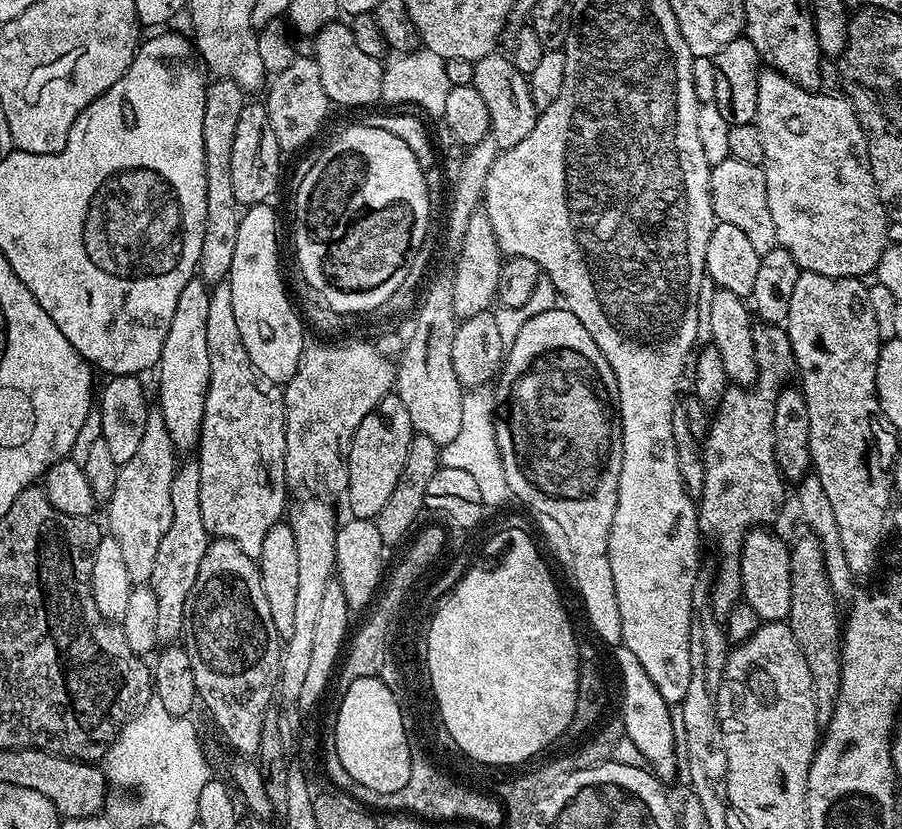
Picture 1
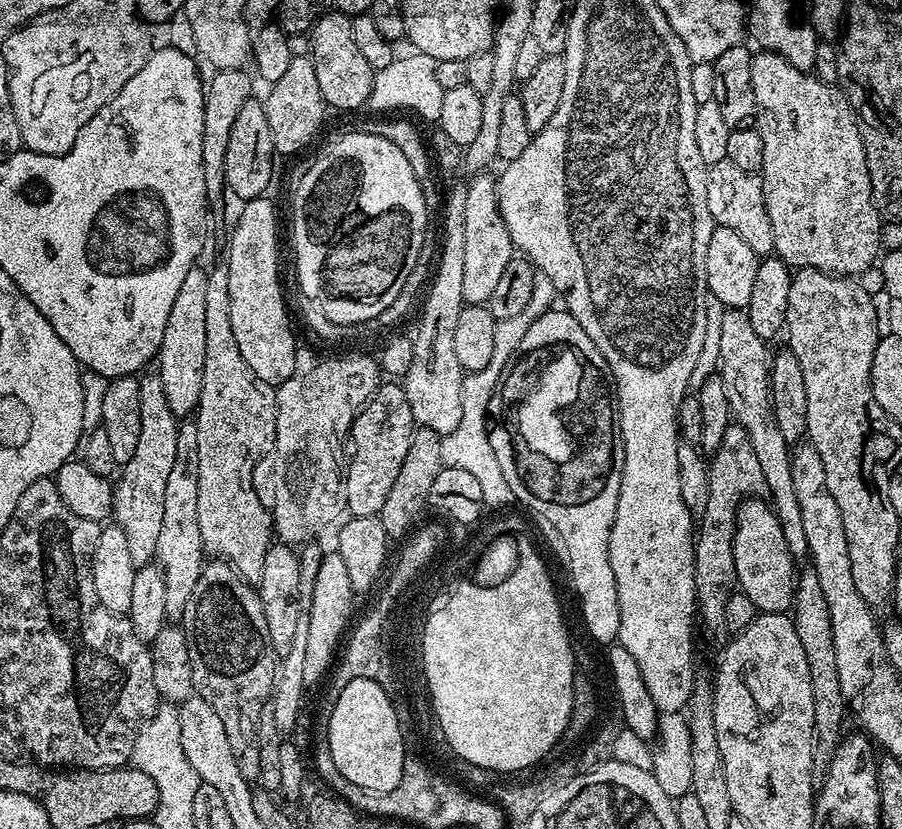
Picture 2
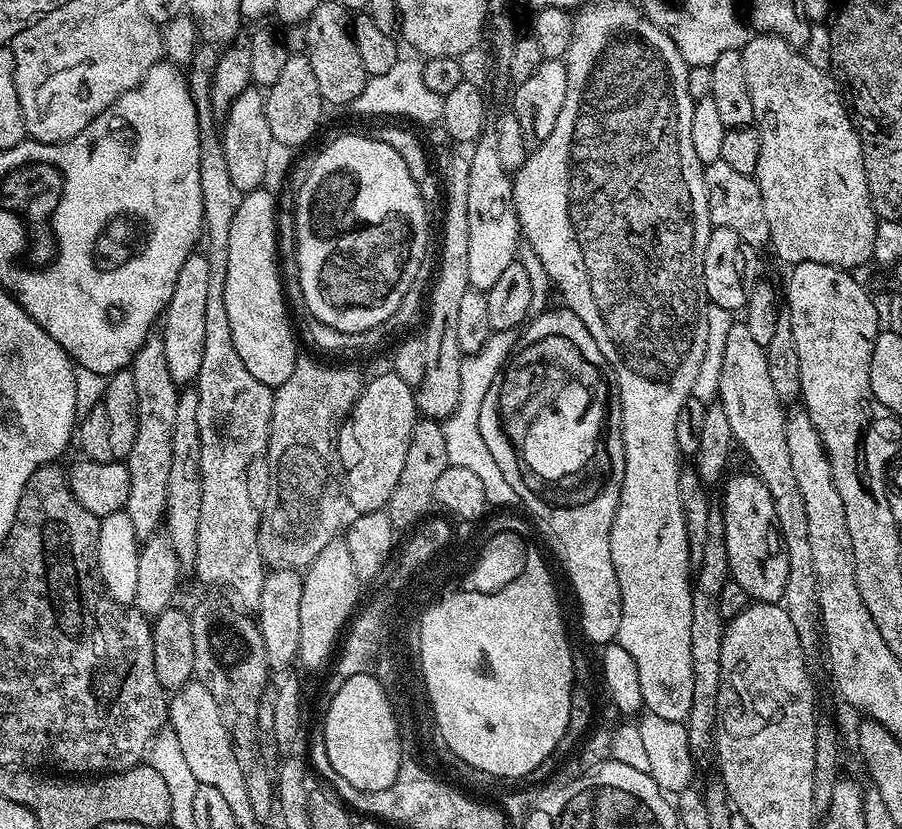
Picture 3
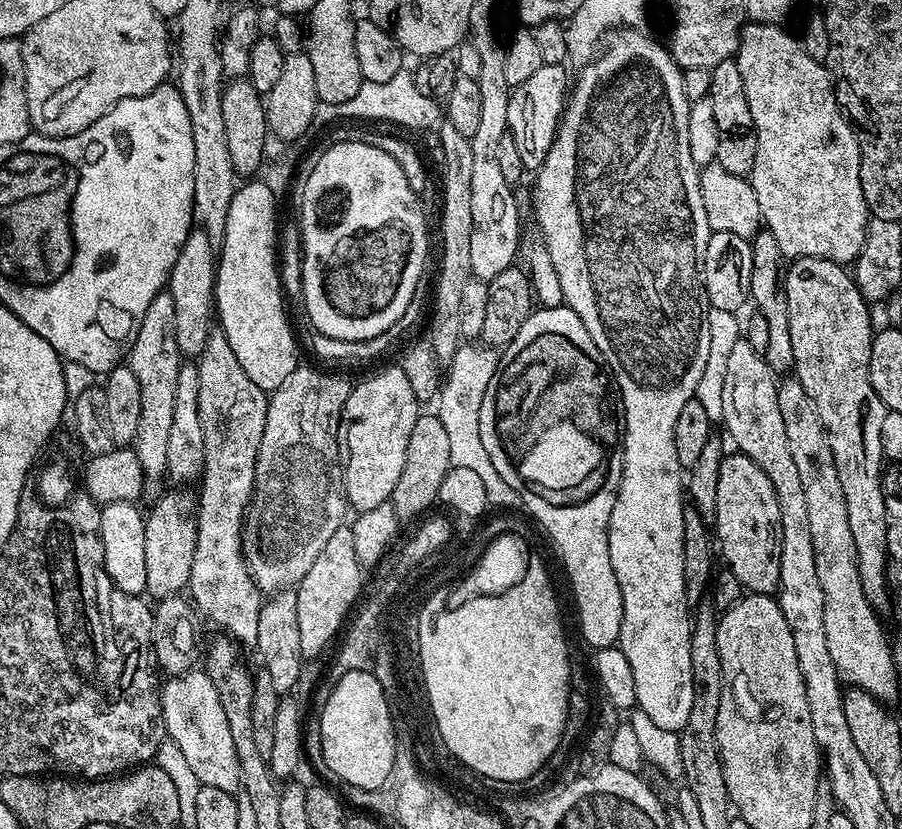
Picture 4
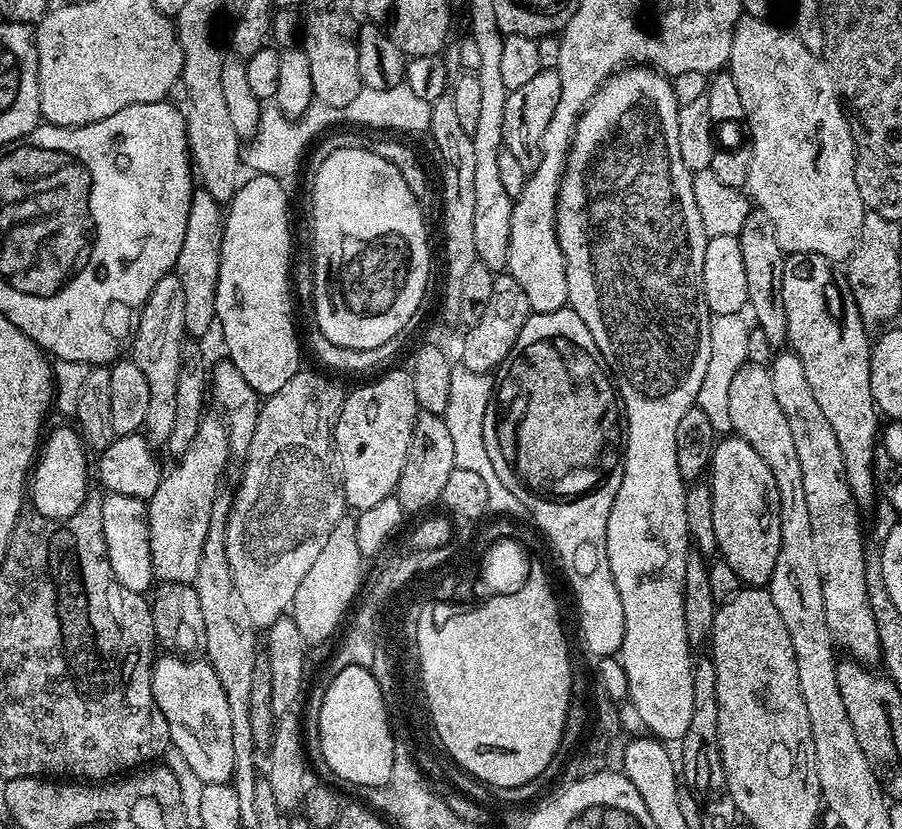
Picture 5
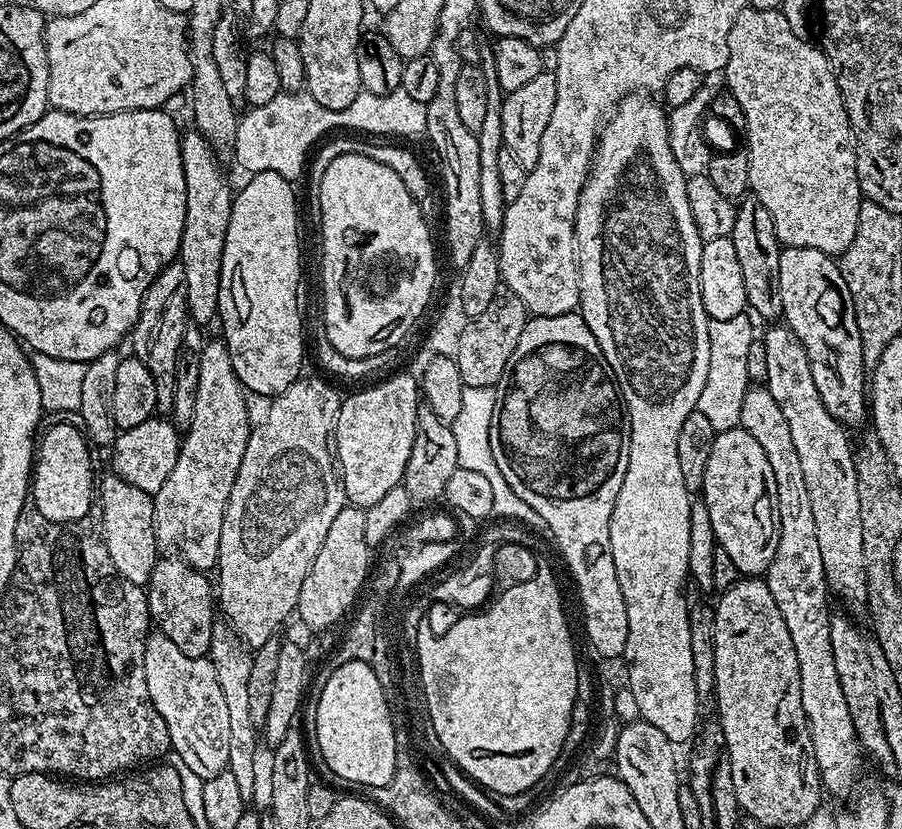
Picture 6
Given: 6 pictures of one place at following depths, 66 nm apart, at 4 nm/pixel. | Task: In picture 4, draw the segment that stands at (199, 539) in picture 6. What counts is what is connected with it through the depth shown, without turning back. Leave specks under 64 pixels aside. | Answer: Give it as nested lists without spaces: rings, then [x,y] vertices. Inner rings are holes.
[[[184,490],[165,491],[155,497],[152,509],[144,517],[146,526],[146,586],[149,597],[163,598],[183,593],[188,587],[190,566],[196,545],[197,501]]]

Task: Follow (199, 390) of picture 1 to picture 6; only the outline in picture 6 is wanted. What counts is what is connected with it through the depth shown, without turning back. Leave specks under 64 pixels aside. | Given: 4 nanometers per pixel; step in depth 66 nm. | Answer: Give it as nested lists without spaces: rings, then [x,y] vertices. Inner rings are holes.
[[[185,131],[180,138],[182,166],[186,174],[186,222],[182,230],[178,263],[186,270],[186,302],[191,323],[205,326],[217,319],[218,290],[222,278],[222,250],[226,246],[226,230],[230,226],[230,210],[234,188],[228,185],[220,169],[217,153],[201,132]]]

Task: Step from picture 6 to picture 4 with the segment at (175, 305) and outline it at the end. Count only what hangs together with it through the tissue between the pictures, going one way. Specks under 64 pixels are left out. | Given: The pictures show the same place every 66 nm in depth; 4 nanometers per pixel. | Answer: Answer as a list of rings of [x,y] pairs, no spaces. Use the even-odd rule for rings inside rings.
[[[165,290],[158,293],[154,302],[150,302],[150,310],[146,310],[146,318],[142,318],[138,338],[134,338],[132,349],[126,357],[126,367],[134,370],[134,378],[138,378],[138,390],[142,393],[142,414],[134,447],[138,462],[142,462],[145,493],[152,498],[161,495],[160,483],[166,480],[168,435],[174,419],[174,397],[181,363],[178,338],[174,338],[174,298]]]

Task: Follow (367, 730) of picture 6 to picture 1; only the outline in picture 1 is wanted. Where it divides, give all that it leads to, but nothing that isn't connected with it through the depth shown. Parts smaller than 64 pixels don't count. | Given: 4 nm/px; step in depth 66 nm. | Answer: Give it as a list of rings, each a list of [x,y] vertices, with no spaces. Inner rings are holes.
[[[360,677],[350,683],[339,699],[336,744],[338,758],[342,766],[346,766],[346,774],[382,798],[402,790],[402,786],[410,782],[411,756],[408,749],[409,735],[404,729],[394,694],[390,694],[388,687],[378,678]]]

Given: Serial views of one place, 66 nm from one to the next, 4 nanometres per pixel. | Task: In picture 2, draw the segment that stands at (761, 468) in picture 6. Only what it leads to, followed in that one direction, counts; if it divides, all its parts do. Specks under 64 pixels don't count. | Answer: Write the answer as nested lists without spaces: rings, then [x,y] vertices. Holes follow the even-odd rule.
[[[749,498],[736,511],[736,533],[734,534],[734,570],[739,591],[754,601],[757,613],[787,613],[792,607],[796,593],[797,561],[778,522],[771,503],[760,498]]]

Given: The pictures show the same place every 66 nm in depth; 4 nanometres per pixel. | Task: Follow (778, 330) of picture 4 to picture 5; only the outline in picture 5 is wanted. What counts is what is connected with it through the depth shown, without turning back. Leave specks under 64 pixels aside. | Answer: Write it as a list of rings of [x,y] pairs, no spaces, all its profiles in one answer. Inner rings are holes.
[[[753,207],[752,213],[746,218],[746,226],[742,226],[739,238],[742,258],[746,261],[746,290],[748,308],[753,316],[751,319],[755,327],[766,334],[768,342],[774,346],[783,345],[788,338],[786,302],[782,302],[782,274],[786,253],[782,246],[778,246],[778,237],[774,235],[774,222],[770,222],[770,217],[761,208]]]

